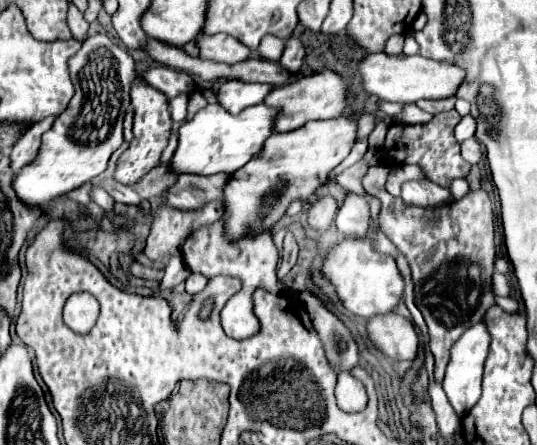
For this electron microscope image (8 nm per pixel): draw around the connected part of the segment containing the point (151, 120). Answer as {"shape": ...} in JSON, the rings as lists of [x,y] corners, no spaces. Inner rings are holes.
{"shape":[[[138,81],[132,87],[132,105],[134,105],[134,139],[130,141],[128,149],[120,155],[118,167],[116,167],[116,179],[124,185],[136,183],[142,175],[146,175],[152,167],[158,165],[160,153],[168,145],[170,129],[172,129],[172,119],[168,111],[168,99],[160,95],[158,91],[152,91],[146,83]]]}

